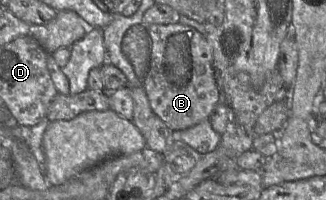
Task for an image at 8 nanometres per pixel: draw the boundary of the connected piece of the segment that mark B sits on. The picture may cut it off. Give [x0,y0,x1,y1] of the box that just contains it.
[143,22,222,131]

